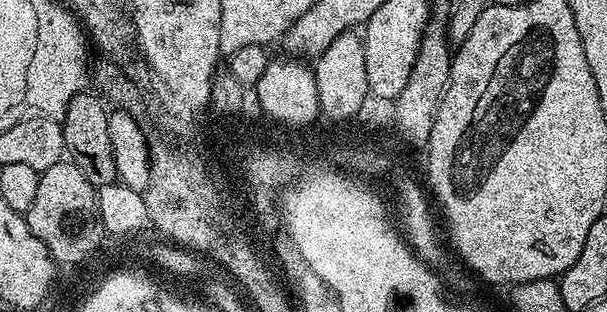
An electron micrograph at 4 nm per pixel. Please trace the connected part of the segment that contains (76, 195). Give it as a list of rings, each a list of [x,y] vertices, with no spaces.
[[[70,160],[53,164],[53,168],[45,168],[40,173],[33,205],[27,209],[25,217],[33,236],[45,244],[51,257],[59,264],[84,259],[83,254],[87,251],[95,252],[105,233],[103,221],[99,218],[96,187]]]

